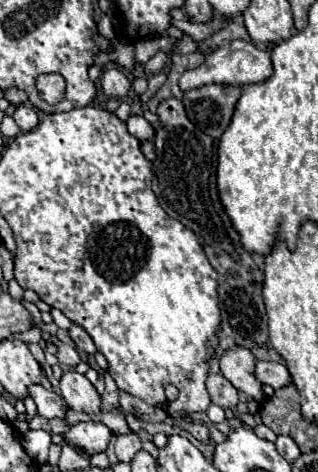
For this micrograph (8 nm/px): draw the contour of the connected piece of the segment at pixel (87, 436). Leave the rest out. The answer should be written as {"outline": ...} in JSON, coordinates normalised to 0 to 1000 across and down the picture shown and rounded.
{"outline":[[[248,894],[223,903],[211,915],[167,924],[173,941],[192,945],[192,936],[211,936],[223,949],[248,949],[280,966],[330,958],[343,932],[349,932],[349,911],[318,894]]]}

